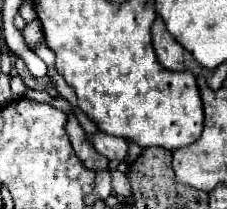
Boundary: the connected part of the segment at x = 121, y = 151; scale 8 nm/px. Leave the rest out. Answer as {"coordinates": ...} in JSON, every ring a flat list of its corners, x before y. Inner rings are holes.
{"coordinates":[[98,132,94,136,88,136,90,142,94,144,94,148,106,156,108,160,118,160,122,162,128,154,128,142,124,138,118,138,118,136,110,136,110,134,104,134,104,132]]}

